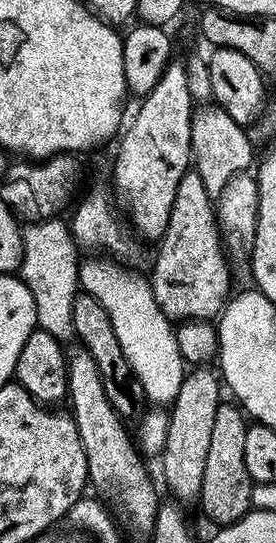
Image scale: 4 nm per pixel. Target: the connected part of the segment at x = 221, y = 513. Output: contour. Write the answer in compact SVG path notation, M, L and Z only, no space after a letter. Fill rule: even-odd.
M221 403L218 411L215 412L215 421L212 424L211 440L208 444L207 461L204 464L202 489L199 496L199 504L201 503L201 509L205 512L206 519L215 522L215 525L219 527L237 522L243 514L250 512L252 506L254 484L247 475L247 467L243 460L243 450L247 439L247 417L240 404L232 404Z

